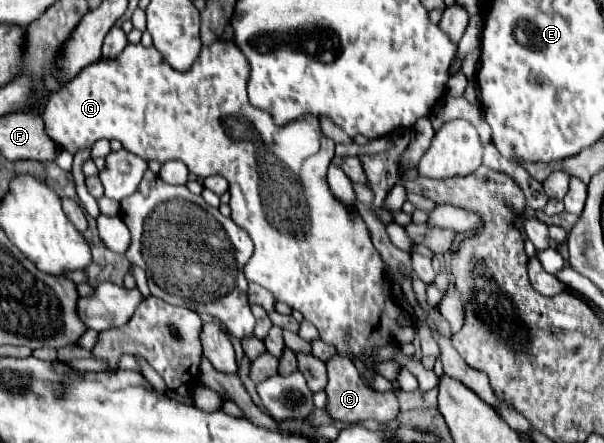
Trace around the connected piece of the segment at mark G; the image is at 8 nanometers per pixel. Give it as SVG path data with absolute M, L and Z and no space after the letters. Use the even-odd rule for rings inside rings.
M215 41L211 43L209 47L203 47L195 65L189 69L189 71L177 71L173 69L163 57L161 53L155 49L155 47L143 47L141 43L139 45L127 45L123 49L123 53L117 57L117 59L101 59L97 63L91 63L87 67L83 67L61 91L57 91L55 95L49 97L47 101L47 107L41 115L43 123L45 123L45 133L65 151L69 151L71 155L75 155L77 151L81 149L91 149L95 141L99 139L117 139L121 141L123 149L139 155L141 159L145 161L159 161L159 163L167 163L169 159L179 159L183 161L187 167L189 167L189 173L205 179L205 177L211 177L211 175L221 175L229 181L229 193L231 193L231 219L235 225L239 225L241 229L245 229L255 245L255 251L251 255L251 259L247 261L245 265L245 277L247 281L253 281L265 289L269 289L277 301L281 303L287 303L289 307L297 309L307 321L311 321L317 329L319 329L319 335L321 335L321 341L329 343L329 345L335 345L337 347L337 353L339 355L349 355L353 353L355 357L359 357L361 361L369 363L375 361L373 357L373 347L381 347L381 345L401 345L401 343L407 343L407 341L413 341L413 333L417 331L413 323L409 325L401 325L401 311L399 311L399 305L395 301L395 297L391 297L391 285L387 281L387 269L383 265L383 259L379 257L377 249L371 245L371 237L369 237L369 229L365 227L363 219L359 217L351 217L351 213L347 213L347 209L343 209L343 205L339 205L331 193L329 193L329 187L327 187L327 181L325 181L325 175L327 175L327 167L331 163L331 157L333 157L333 149L335 149L335 143L327 137L323 137L321 129L319 129L319 121L315 117L301 117L299 121L295 123L289 123L287 127L279 127L271 121L271 115L269 113L263 113L259 109L255 109L253 105L249 105L249 99L247 99L247 61L243 57L243 53L237 49L237 45L233 41ZM209 141L217 141L221 145L233 145L235 149L247 149L247 151L209 151Z

